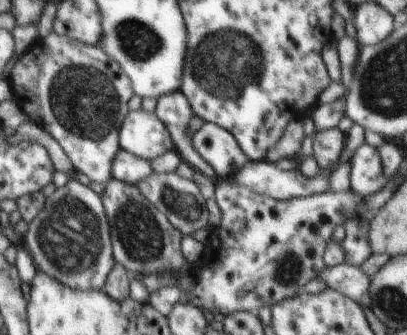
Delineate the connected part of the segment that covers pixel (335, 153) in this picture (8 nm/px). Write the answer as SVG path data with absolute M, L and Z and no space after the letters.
M340 128L316 132L313 135L313 158L320 169L336 168L341 161L345 135Z

